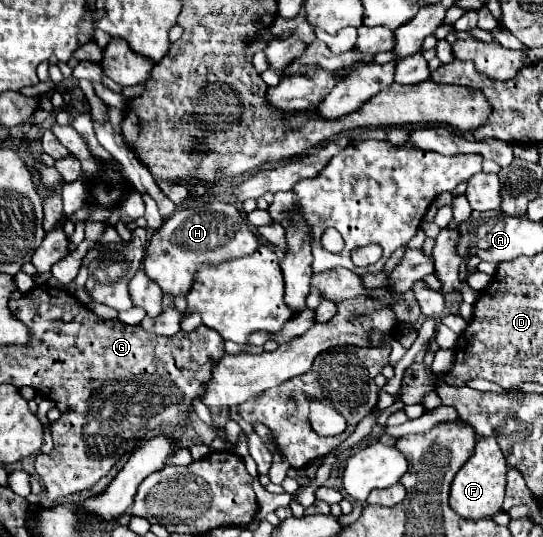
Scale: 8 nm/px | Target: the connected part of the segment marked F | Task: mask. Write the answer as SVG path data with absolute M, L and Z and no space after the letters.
M485 437L475 445L475 453L467 463L459 469L451 483L449 493L449 505L455 513L459 513L465 519L487 519L501 511L503 497L505 497L505 473L507 473L507 461L503 459L503 453L499 451L499 445L495 439Z

